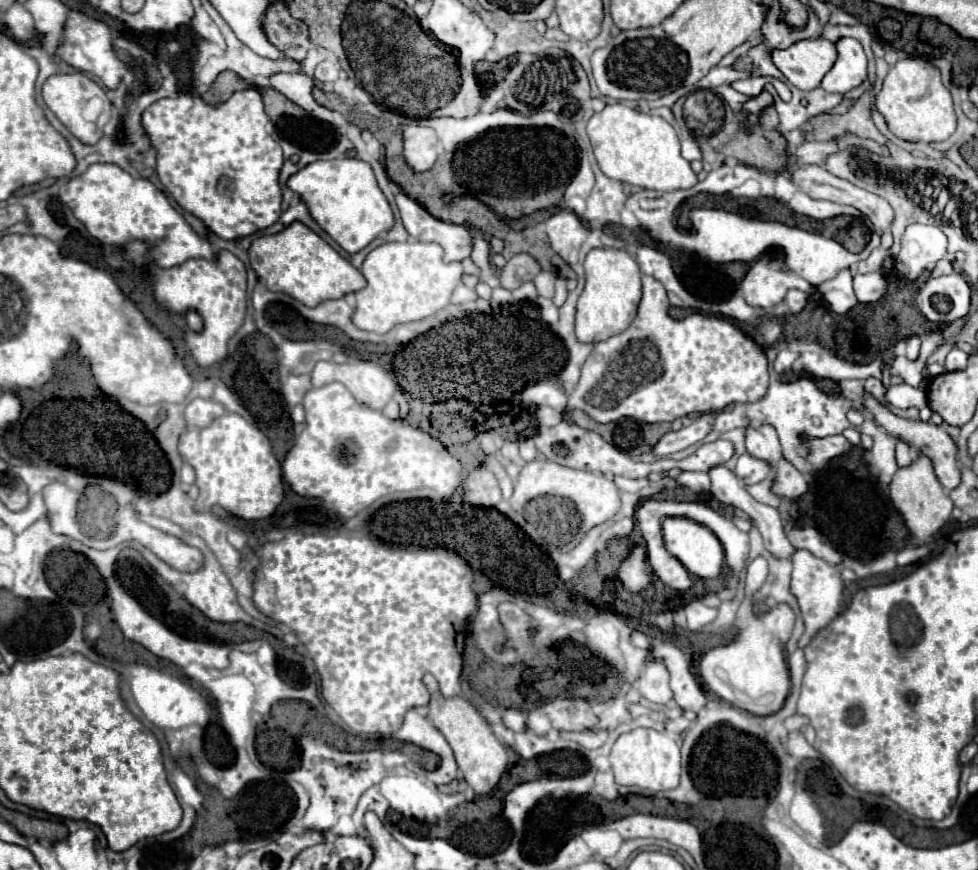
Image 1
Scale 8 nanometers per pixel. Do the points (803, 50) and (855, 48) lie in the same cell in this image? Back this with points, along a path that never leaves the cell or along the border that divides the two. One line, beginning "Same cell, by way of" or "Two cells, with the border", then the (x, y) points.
Two cells, with the border (820, 87), (826, 73), (834, 66), (835, 60), (838, 60), (838, 50), (835, 50), (835, 43)

